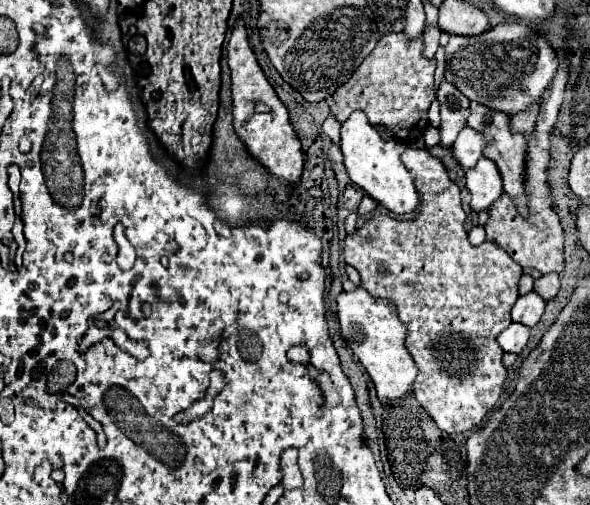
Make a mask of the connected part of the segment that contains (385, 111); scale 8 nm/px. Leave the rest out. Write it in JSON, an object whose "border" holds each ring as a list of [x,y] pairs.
{"border":[[[384,34],[354,76],[332,94],[334,104],[330,106],[330,114],[336,116],[338,122],[346,122],[354,110],[364,110],[372,126],[380,124],[388,128],[396,140],[412,142],[428,128],[428,108],[436,94],[434,60],[436,58],[424,58],[422,36],[408,42],[402,34]]]}

